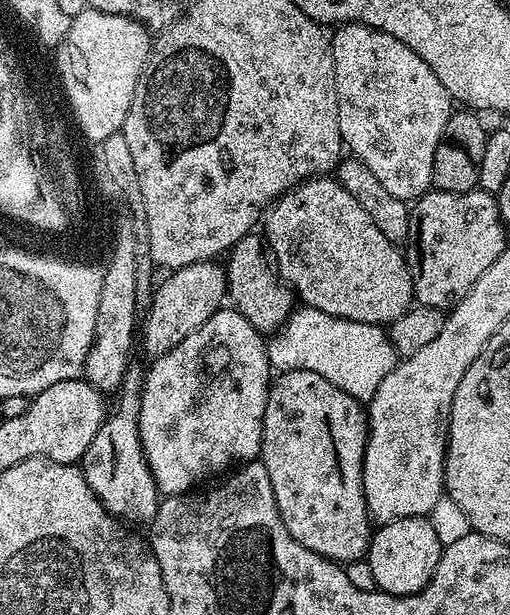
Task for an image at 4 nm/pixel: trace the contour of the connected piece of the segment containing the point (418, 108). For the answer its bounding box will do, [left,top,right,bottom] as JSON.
[330,22,453,203]

